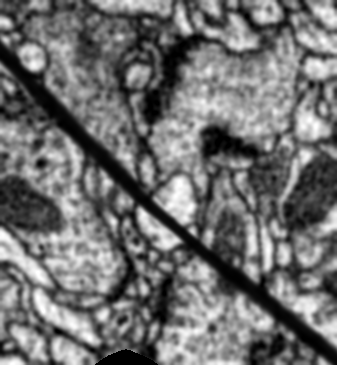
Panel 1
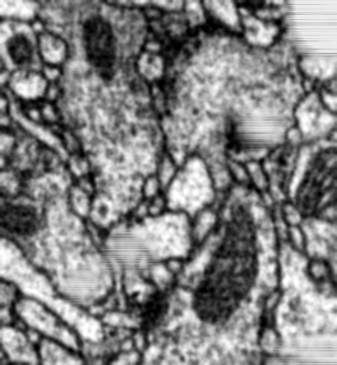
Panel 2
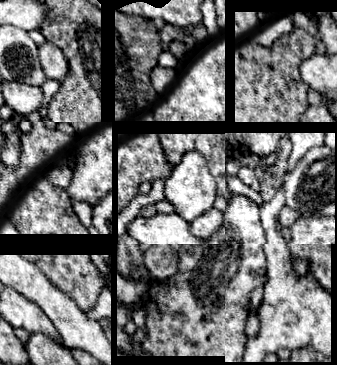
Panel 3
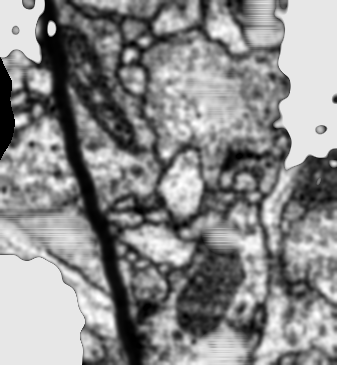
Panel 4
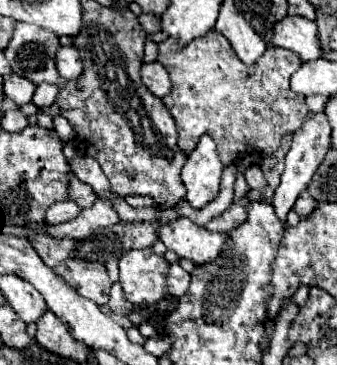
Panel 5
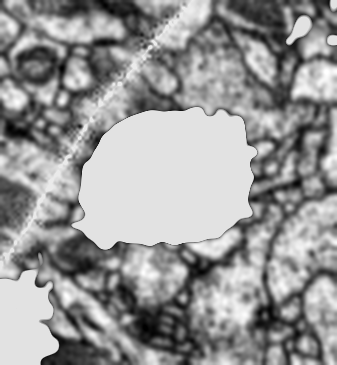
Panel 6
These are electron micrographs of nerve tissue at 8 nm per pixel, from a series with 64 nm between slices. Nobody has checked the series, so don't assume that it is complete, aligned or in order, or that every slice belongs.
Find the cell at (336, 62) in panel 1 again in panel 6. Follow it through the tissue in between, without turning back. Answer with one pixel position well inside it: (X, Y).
(323, 82)

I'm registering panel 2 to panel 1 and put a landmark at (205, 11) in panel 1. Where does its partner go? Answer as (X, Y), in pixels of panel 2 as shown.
(214, 3)

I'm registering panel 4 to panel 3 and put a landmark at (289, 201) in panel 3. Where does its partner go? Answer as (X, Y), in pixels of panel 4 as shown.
(290, 198)

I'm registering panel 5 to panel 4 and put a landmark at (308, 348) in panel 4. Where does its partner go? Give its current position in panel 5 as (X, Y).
(316, 345)

